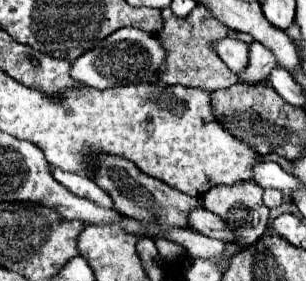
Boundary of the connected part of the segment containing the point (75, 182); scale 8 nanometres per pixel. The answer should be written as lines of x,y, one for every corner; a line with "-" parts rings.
52,168
52,176
56,182
60,182
66,190
70,190
76,196
90,198
92,202
98,202
98,204
112,204
110,196
86,176
80,176
76,172
64,172
60,168

